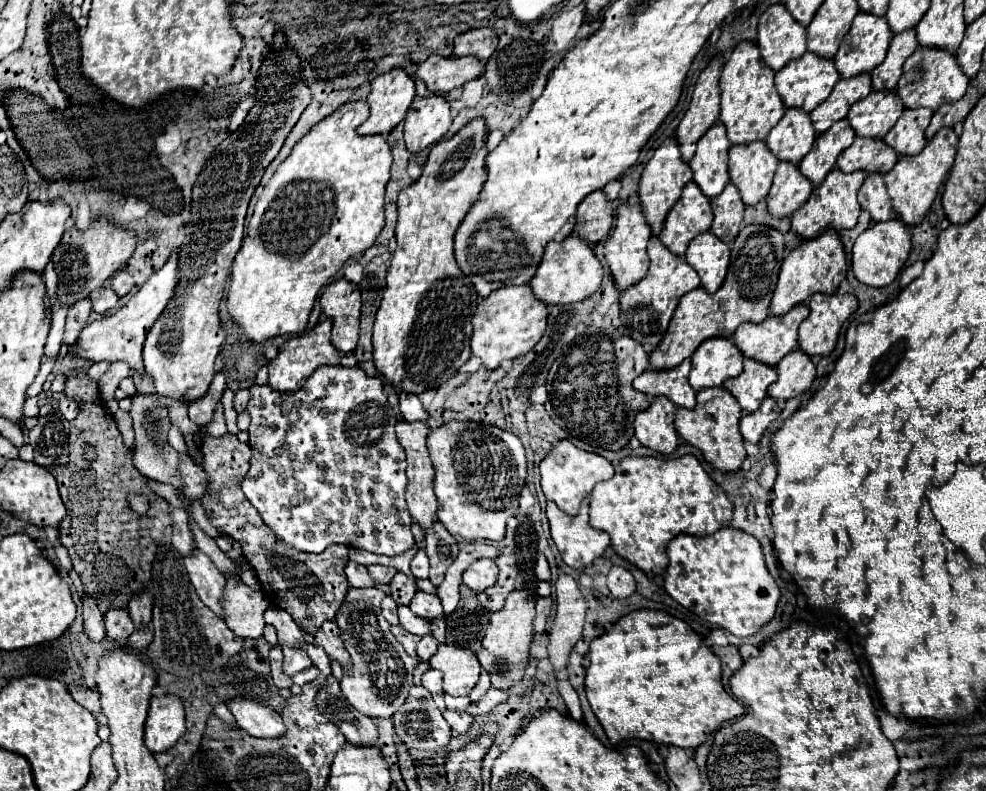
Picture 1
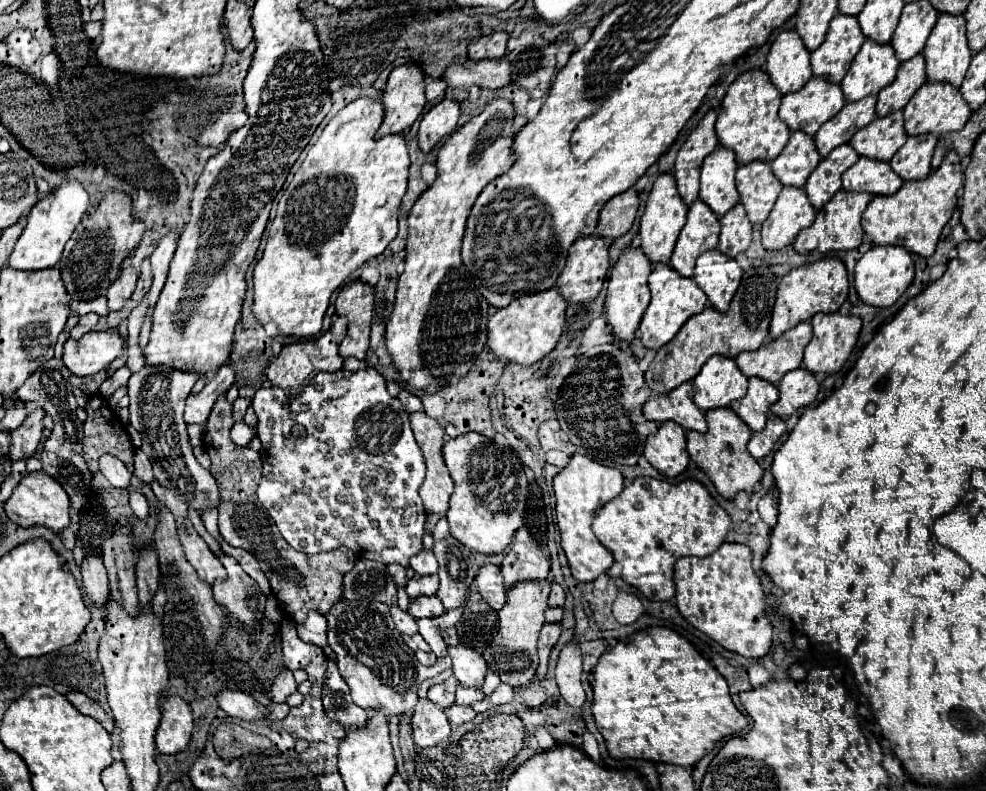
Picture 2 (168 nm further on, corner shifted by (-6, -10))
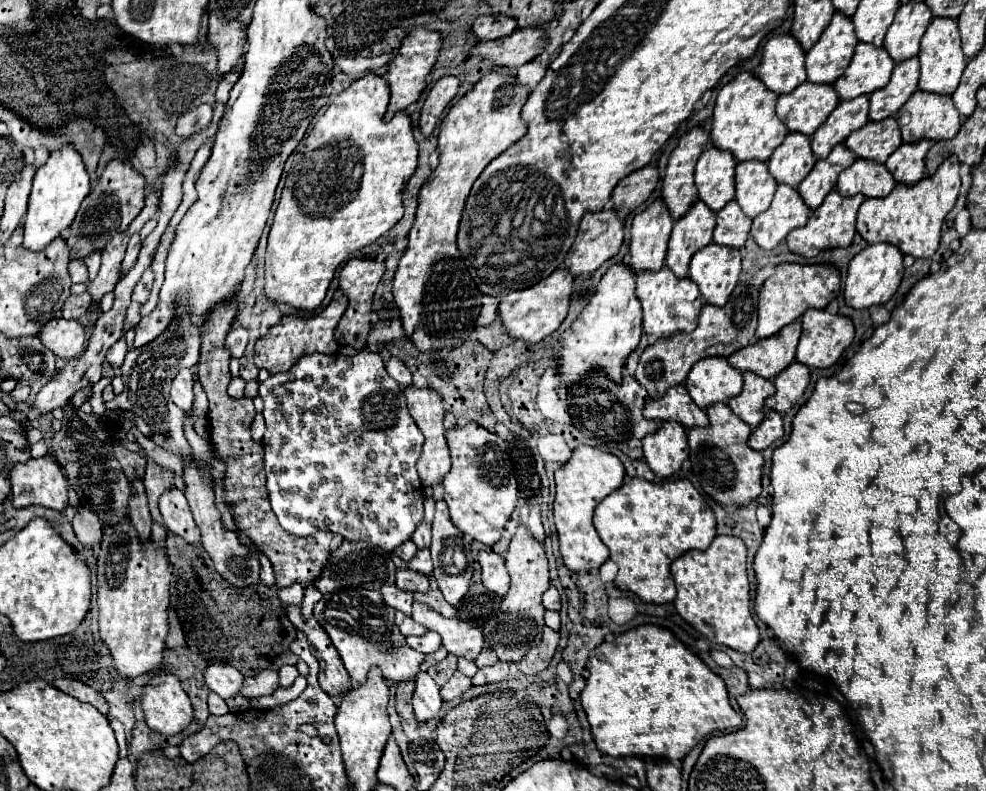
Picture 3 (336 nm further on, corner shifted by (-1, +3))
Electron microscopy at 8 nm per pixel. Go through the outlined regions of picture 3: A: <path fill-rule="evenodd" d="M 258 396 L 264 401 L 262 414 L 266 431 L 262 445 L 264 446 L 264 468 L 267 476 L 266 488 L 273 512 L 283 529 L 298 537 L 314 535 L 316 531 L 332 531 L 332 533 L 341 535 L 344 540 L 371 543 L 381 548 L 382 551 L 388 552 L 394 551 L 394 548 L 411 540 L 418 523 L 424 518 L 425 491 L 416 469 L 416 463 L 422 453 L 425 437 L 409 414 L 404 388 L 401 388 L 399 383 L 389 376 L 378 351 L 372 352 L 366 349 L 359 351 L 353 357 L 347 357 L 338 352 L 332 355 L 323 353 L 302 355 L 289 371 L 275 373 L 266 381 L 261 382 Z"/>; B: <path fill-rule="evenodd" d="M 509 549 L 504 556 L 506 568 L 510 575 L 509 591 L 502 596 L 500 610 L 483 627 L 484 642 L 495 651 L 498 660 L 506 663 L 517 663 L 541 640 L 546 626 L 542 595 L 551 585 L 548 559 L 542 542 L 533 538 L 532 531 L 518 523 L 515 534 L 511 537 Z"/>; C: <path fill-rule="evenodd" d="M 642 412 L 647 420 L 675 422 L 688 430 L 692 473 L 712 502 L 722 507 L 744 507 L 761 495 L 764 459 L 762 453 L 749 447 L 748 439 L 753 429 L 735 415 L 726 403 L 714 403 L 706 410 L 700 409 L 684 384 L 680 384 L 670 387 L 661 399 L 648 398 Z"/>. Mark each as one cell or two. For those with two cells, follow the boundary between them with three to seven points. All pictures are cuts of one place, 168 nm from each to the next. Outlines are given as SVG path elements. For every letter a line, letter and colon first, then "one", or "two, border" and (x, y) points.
A: one
B: one
C: two, border (706, 410), (708, 425), (706, 427), (694, 426), (688, 430)

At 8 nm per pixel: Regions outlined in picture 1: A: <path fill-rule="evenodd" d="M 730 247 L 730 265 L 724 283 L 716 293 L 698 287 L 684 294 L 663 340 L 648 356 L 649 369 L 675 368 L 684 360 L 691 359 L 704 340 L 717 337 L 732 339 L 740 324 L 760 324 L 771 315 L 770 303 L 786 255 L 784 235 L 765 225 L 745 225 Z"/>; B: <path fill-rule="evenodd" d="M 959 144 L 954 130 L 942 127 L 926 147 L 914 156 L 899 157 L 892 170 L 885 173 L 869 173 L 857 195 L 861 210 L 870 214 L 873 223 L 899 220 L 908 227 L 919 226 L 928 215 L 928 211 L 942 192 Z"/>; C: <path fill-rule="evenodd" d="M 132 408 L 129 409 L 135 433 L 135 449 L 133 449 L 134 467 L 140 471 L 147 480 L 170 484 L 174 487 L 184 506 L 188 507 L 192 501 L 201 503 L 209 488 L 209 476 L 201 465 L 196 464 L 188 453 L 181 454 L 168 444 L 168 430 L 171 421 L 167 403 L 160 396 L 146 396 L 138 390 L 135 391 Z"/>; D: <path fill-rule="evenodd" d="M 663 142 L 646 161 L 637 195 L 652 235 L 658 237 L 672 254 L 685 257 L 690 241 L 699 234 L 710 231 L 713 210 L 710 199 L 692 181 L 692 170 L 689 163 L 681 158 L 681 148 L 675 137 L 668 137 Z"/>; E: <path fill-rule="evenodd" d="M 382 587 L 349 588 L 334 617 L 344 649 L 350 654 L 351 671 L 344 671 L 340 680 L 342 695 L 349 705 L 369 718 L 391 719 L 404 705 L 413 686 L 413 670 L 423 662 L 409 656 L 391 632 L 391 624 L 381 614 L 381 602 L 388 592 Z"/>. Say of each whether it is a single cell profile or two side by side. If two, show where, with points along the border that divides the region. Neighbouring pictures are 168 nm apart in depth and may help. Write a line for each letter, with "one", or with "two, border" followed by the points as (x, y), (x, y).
A: one
B: one
C: one
D: two, border (691, 181), (681, 190), (679, 198), (669, 210), (657, 236)
E: one

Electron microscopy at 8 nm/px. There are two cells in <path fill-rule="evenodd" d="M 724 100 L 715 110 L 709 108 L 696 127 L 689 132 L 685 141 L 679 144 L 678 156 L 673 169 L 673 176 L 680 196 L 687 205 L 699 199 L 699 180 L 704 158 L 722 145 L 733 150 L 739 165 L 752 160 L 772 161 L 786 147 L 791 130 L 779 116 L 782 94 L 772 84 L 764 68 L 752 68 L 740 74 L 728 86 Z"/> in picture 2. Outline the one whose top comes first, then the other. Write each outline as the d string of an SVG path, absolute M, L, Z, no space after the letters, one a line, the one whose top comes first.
M752 68L740 74L728 86L717 109L715 130L719 145L733 150L739 165L752 160L772 161L786 147L791 130L779 116L782 94L772 84L764 68Z
M709 108L704 118L688 133L687 139L679 144L673 176L676 179L678 192L687 205L699 199L702 163L704 158L719 146L715 130L716 120L717 110Z

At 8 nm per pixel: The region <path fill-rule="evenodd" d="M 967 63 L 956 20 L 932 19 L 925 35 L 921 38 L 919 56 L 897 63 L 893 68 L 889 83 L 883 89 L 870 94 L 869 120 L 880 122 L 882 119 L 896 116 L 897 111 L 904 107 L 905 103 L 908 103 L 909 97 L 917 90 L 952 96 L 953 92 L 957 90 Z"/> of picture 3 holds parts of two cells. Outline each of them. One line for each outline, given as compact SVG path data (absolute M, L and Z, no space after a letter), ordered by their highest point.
M948 18L932 19L925 35L921 38L918 58L920 63L918 90L930 94L952 96L953 92L957 90L968 63L962 50L956 20Z
M918 57L900 61L893 68L889 83L870 94L869 120L880 122L896 116L897 111L908 103L909 97L918 90L920 63Z

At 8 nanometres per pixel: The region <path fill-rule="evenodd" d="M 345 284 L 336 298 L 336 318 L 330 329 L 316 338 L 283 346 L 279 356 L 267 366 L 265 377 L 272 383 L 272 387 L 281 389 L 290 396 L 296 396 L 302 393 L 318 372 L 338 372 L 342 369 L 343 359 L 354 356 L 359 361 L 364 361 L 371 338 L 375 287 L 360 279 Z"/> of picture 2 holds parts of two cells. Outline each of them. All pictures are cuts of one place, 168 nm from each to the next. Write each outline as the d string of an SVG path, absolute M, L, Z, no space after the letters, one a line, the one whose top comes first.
M360 279L345 282L335 301L336 317L347 320L347 333L339 346L343 359L353 357L364 361L371 338L375 287Z
M336 317L330 329L316 338L308 338L298 343L282 347L282 351L265 370L265 377L272 383L272 387L281 389L290 396L302 393L307 383L310 383L318 372L338 372L342 369L343 356L339 353L339 346L346 337L347 320Z

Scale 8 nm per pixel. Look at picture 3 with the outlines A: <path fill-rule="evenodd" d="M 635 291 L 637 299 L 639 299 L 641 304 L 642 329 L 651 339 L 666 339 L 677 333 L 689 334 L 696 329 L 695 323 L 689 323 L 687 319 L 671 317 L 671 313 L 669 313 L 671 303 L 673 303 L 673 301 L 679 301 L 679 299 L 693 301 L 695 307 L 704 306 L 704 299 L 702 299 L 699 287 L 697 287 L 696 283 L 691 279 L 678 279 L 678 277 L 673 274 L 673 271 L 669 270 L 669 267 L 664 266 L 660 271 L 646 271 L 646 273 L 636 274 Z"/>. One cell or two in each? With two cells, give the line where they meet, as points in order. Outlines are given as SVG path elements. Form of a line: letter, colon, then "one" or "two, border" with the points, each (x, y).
A: one

